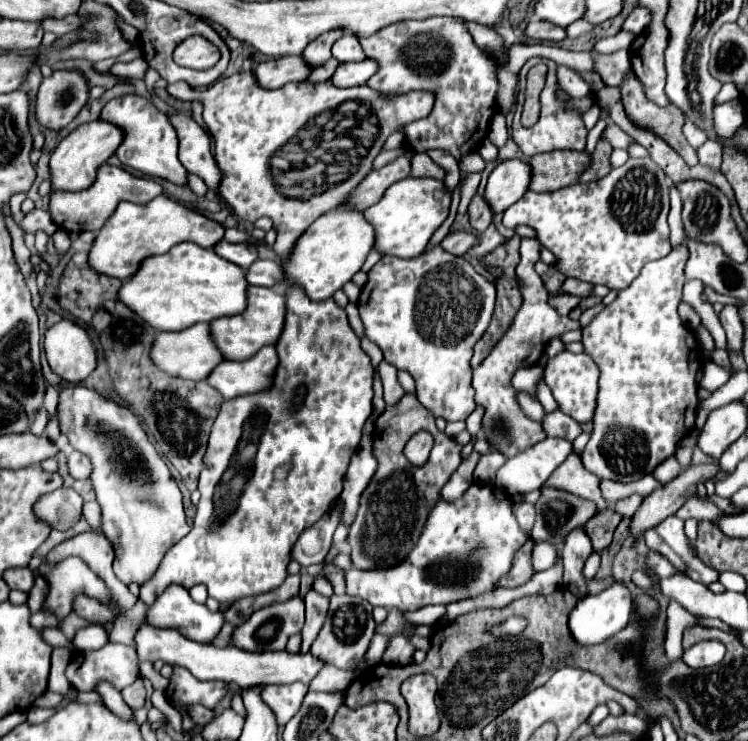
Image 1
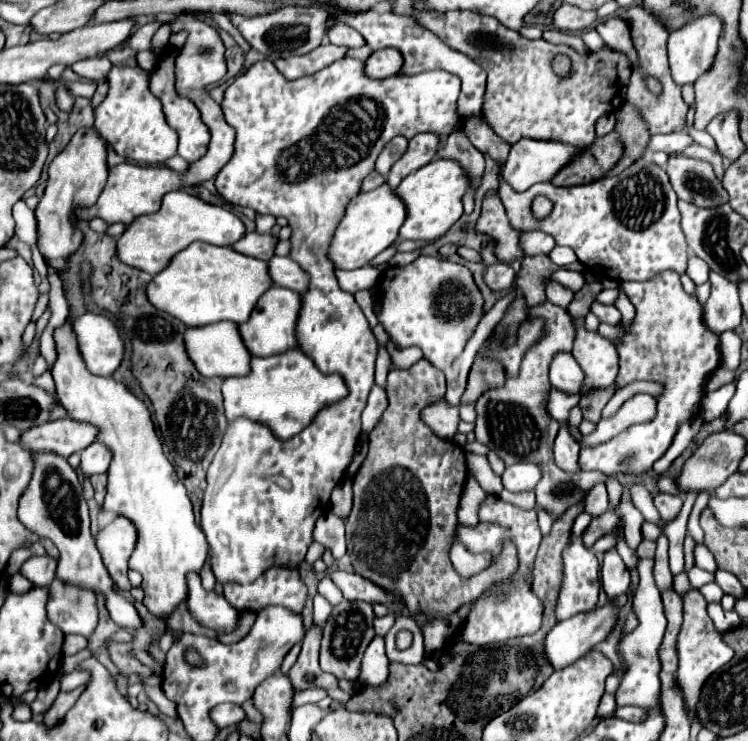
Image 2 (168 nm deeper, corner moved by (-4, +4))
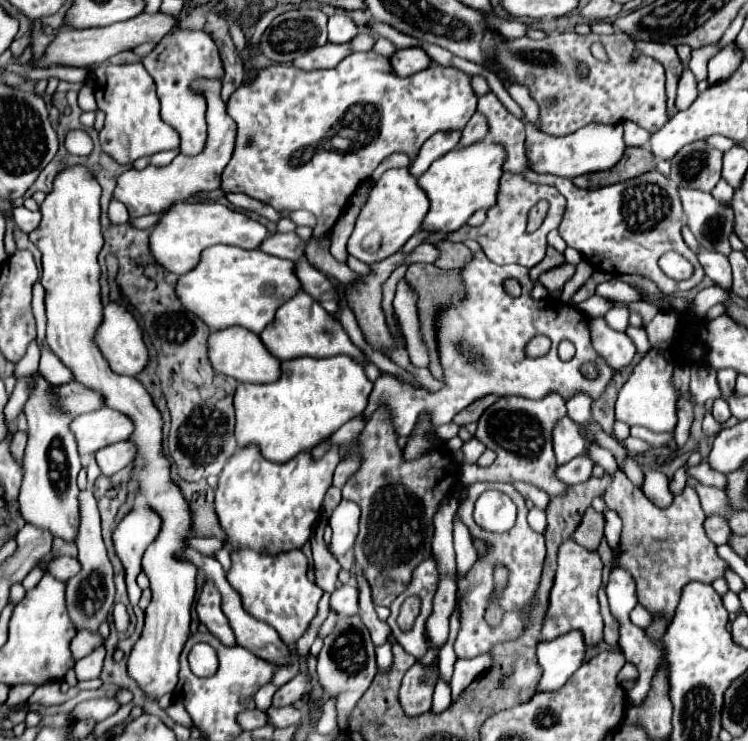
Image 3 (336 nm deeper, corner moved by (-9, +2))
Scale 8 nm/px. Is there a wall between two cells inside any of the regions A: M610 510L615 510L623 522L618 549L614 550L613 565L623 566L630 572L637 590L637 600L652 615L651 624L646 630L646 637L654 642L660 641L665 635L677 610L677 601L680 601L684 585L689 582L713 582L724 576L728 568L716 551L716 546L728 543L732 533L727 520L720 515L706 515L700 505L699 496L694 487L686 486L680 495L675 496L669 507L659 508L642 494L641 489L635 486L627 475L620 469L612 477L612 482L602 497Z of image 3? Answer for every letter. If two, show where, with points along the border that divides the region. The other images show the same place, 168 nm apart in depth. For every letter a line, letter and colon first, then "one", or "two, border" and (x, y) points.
A: two, border (707, 515), (702, 524), (703, 529), (706, 536), (716, 545)

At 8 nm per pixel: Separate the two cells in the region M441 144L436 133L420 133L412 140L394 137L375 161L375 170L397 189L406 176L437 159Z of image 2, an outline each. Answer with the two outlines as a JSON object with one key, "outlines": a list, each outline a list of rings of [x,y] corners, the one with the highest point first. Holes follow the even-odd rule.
{"outlines":[[[[436,133],[415,135],[409,140],[404,155],[392,165],[385,176],[386,182],[397,189],[406,176],[437,159],[441,144],[441,136]]],[[[399,136],[391,139],[388,144],[384,146],[379,157],[375,161],[375,170],[382,176],[387,176],[392,165],[404,155],[407,150],[409,139]]]]}

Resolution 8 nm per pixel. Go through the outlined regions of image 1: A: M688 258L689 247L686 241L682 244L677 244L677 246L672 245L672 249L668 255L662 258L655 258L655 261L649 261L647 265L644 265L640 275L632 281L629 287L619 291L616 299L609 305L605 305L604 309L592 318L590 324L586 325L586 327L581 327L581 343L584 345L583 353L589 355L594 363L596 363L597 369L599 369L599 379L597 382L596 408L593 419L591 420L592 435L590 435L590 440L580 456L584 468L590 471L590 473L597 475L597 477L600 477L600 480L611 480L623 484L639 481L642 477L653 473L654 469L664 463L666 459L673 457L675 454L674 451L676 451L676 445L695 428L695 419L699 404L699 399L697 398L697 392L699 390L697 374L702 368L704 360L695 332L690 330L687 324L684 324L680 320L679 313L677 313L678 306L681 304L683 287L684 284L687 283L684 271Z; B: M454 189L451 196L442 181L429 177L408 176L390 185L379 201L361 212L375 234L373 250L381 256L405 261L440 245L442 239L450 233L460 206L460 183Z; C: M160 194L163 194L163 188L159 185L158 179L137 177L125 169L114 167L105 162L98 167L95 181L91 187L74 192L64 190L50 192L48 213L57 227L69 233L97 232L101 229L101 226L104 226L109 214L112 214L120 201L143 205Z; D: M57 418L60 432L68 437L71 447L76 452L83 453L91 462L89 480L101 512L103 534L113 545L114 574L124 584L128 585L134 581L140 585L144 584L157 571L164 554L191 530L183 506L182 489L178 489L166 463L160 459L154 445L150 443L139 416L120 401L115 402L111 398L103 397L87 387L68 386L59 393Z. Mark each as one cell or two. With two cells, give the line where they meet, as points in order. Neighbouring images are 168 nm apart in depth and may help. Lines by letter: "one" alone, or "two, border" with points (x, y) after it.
A: one
B: two, border (451, 196), (448, 213), (444, 221), (432, 233), (424, 250)
C: one
D: one

